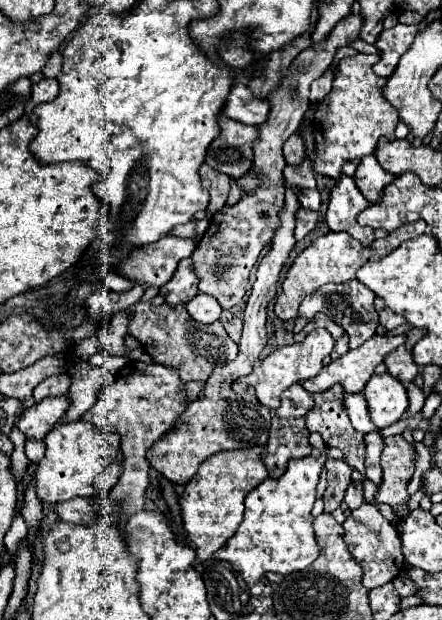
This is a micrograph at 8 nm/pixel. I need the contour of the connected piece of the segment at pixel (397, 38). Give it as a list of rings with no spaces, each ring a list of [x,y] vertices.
[[[398,23],[396,27],[384,29],[378,35],[378,41],[374,43],[380,49],[380,59],[374,65],[374,73],[378,77],[390,77],[390,73],[396,69],[400,57],[410,49],[416,33],[418,33],[418,27]]]

